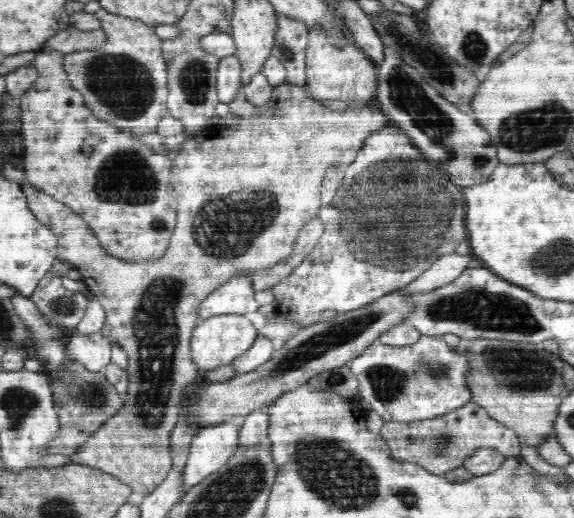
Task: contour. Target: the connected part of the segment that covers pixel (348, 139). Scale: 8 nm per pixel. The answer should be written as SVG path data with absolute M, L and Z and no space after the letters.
M286 81L272 86L268 102L254 104L241 89L228 105L230 115L238 117L238 129L236 125L226 127L226 135L218 137L218 141L222 141L218 147L212 145L212 141L216 141L216 137L212 137L198 149L181 146L172 159L169 184L178 195L180 217L168 251L158 261L132 262L106 255L91 229L78 216L32 185L23 188L30 211L56 236L57 259L72 263L82 274L82 283L100 300L105 320L99 333L122 348L129 360L129 367L125 370L128 389L122 407L108 416L80 451L70 455L70 459L115 475L142 496L148 495L173 469L170 439L179 421L183 390L190 383L199 381L199 371L192 366L188 356L188 337L194 330L188 323L194 323L196 327L196 301L204 299L232 277L252 276L288 257L296 247L302 226L316 215L320 207L320 189L326 171L330 167L346 167L354 163L370 137L391 129L387 116L376 107L368 109L353 105L343 111L330 109L321 101L310 99L304 86Z

